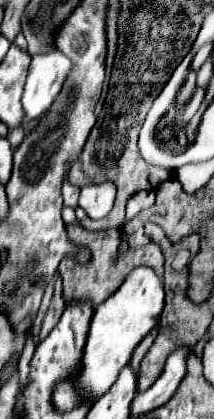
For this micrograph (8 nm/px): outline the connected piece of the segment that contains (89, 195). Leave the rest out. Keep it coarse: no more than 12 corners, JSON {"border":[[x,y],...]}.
{"border":[[110,181],[84,186],[80,208],[90,218],[104,218],[114,204]]}

